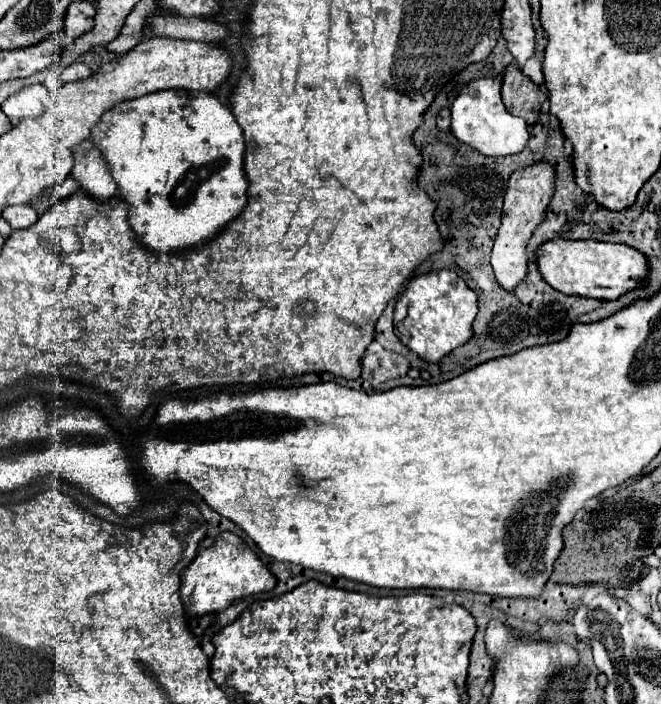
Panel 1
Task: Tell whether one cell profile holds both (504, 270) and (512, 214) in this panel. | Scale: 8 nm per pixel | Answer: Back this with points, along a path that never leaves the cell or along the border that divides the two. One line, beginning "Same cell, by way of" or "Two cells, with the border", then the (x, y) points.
Same cell, by way of (500, 248)

